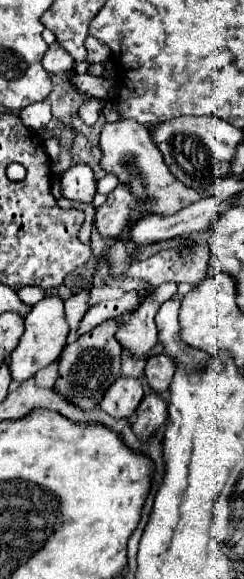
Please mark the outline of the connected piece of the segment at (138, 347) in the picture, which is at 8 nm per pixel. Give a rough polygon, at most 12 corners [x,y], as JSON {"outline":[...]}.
{"outline":[[175,282],[155,288],[125,318],[115,338],[133,354],[157,344],[155,312],[177,292]]}

